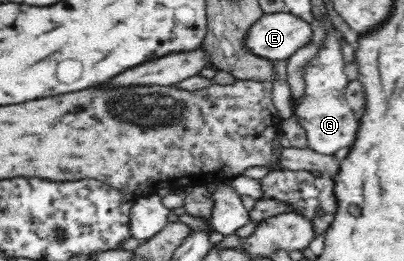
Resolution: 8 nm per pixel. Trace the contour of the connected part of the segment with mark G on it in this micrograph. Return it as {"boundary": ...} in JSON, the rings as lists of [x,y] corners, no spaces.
{"boundary":[[[333,27],[325,34],[326,40],[322,43],[318,57],[304,67],[305,94],[301,98],[291,97],[290,108],[297,122],[303,127],[308,147],[317,153],[330,156],[339,149],[353,145],[359,128],[359,114],[355,113],[345,100],[350,81],[344,73],[344,61],[337,40],[341,33]]]}

